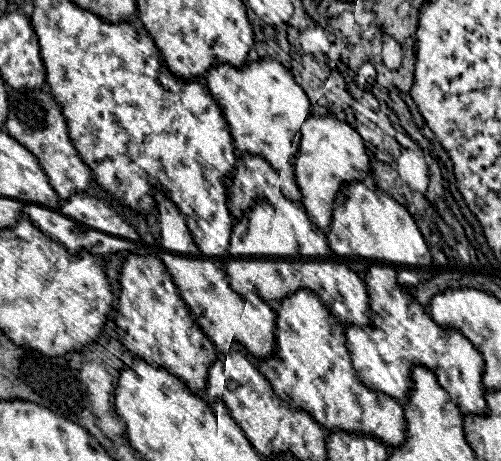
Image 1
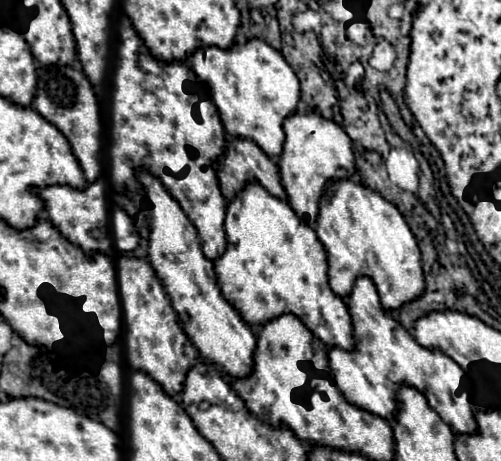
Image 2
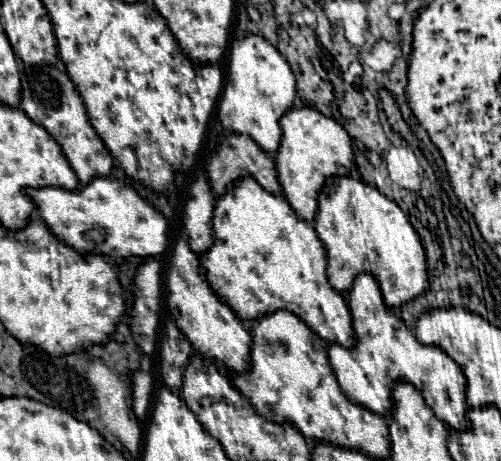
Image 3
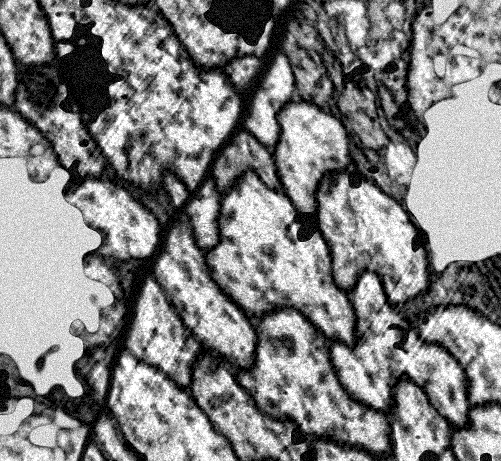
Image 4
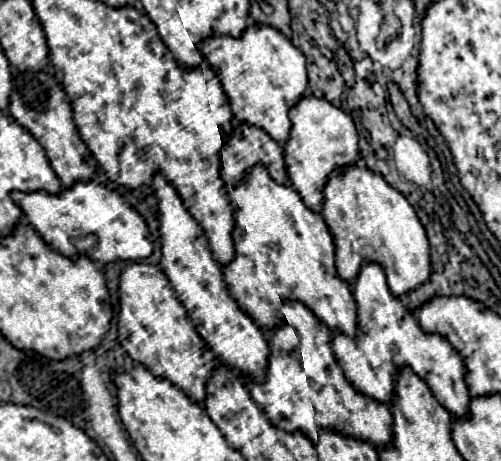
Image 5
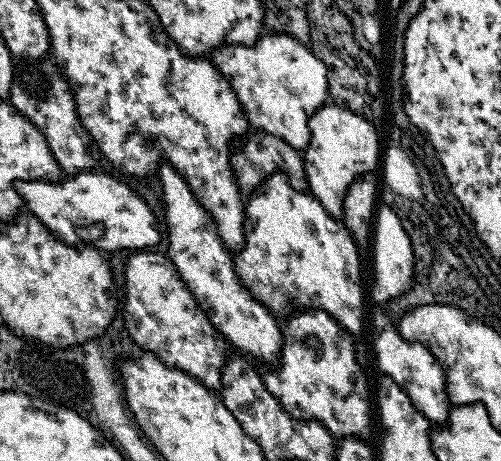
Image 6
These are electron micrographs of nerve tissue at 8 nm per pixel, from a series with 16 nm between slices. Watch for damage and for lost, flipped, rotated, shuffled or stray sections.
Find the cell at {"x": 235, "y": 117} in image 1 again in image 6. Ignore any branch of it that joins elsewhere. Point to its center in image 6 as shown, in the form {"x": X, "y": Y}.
{"x": 282, "y": 84}

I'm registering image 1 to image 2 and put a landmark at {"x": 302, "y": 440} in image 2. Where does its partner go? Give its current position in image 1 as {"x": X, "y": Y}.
{"x": 320, "y": 422}

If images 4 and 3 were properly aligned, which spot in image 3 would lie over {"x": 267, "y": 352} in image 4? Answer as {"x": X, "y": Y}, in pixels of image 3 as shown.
{"x": 262, "y": 353}

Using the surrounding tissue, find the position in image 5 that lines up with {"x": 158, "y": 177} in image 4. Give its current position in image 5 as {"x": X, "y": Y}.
{"x": 150, "y": 182}

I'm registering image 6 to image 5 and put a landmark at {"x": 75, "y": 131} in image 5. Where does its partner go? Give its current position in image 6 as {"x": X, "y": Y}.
{"x": 78, "y": 121}

